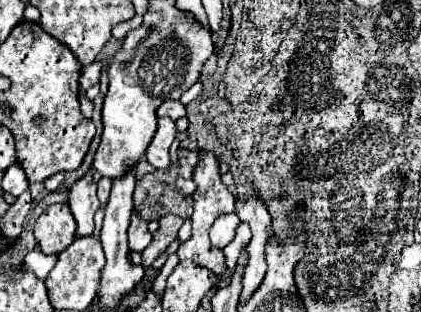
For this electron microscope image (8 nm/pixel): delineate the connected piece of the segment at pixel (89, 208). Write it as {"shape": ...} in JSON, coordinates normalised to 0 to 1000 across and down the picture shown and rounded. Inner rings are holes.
{"shape":[[[211,548],[197,574],[188,574],[164,619],[164,663],[183,708],[183,760],[207,760],[221,747],[226,715],[221,689],[240,663],[226,625],[230,587],[221,580],[221,548]]]}

